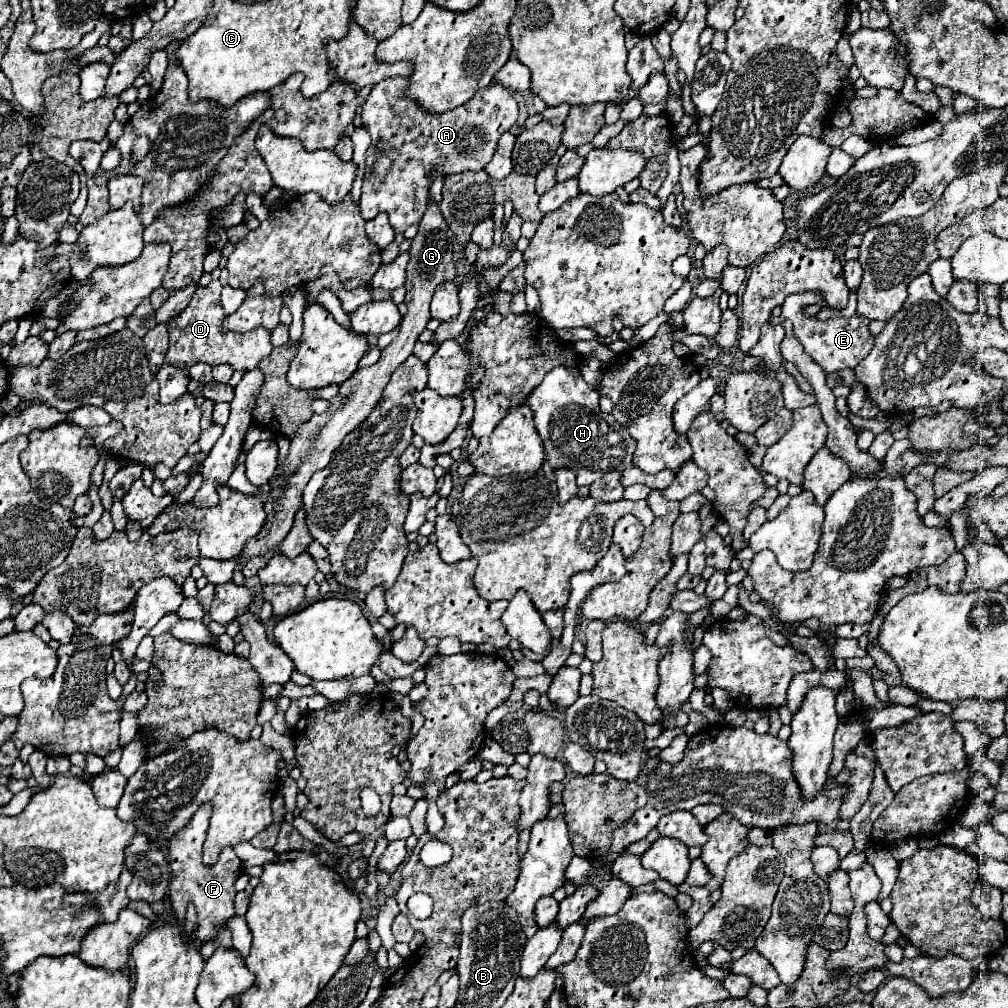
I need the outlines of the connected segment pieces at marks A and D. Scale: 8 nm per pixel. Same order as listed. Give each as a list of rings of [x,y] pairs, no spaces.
[[[395,77],[395,79],[385,79],[373,85],[361,111],[363,127],[371,135],[371,145],[367,149],[367,159],[365,159],[363,195],[361,195],[361,205],[359,205],[361,215],[365,217],[365,221],[369,221],[385,211],[389,213],[391,227],[395,229],[395,233],[401,233],[401,235],[407,227],[419,225],[419,221],[423,219],[431,183],[449,173],[485,169],[485,165],[493,159],[499,137],[515,125],[517,115],[519,115],[519,105],[515,97],[503,85],[489,85],[485,89],[479,89],[471,101],[467,101],[465,105],[449,113],[441,115],[421,113],[421,109],[413,105],[413,101],[405,101],[405,97],[401,97],[401,85],[405,85],[405,81],[407,77]]]
[[[211,281],[207,287],[197,287],[189,307],[181,311],[169,325],[169,353],[167,361],[175,367],[189,369],[195,363],[207,363],[207,365],[219,365],[227,363],[233,369],[239,371],[251,371],[255,369],[269,353],[273,351],[271,345],[271,333],[267,329],[253,329],[247,333],[235,333],[223,329],[224,310],[221,307],[221,283]]]

